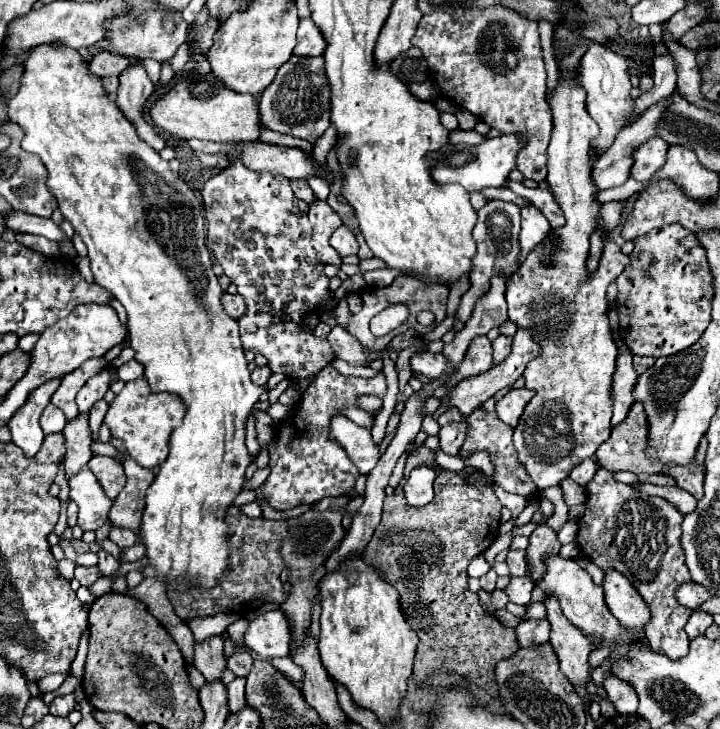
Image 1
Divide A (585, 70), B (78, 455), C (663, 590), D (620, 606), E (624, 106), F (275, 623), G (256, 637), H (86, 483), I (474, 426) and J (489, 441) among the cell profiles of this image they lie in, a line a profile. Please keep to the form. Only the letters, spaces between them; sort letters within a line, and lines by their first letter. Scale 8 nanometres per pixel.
A E
B
C
D
F G
H
I J

